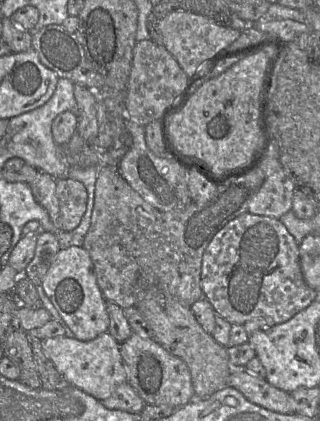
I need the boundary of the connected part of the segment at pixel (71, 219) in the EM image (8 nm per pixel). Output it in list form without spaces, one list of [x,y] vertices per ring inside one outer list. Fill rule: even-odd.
[[[63,178],[56,183],[56,195],[60,208],[59,229],[72,231],[80,224],[86,211],[86,188],[77,180]]]

